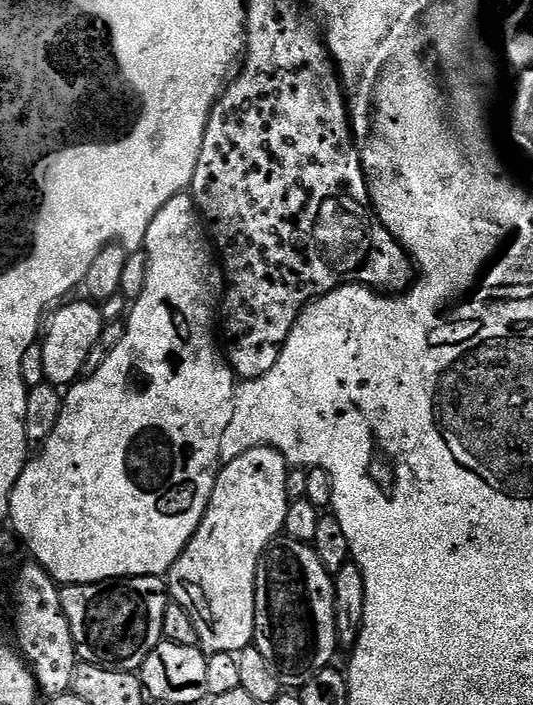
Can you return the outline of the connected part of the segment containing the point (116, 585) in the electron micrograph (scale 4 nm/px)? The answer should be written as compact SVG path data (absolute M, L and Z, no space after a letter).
M124 576L121 580L99 580L93 584L66 584L61 587L60 597L66 622L70 622L70 634L74 634L76 655L83 663L136 672L164 640L162 618L166 618L170 593L159 576Z

